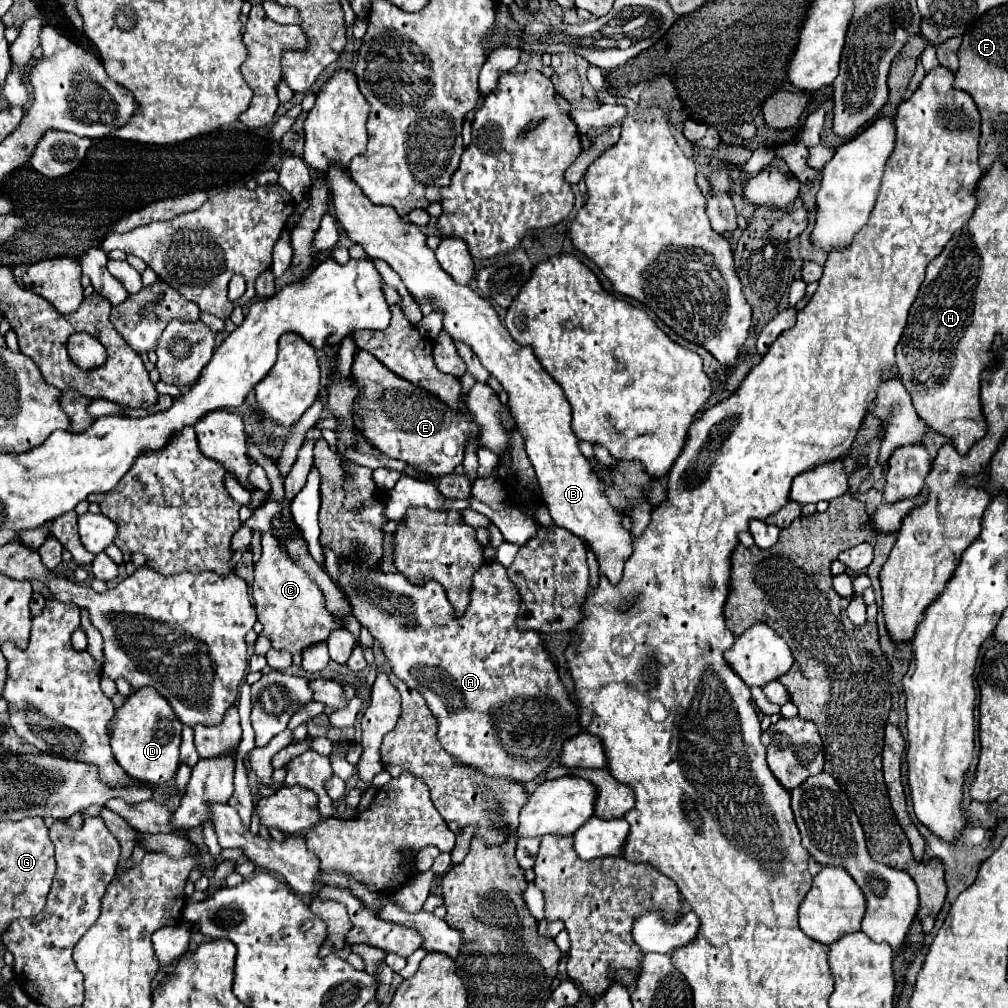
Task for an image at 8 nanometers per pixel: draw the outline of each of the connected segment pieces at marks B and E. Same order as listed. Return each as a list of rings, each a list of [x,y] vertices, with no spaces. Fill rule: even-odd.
[[[333,163],[325,177],[331,187],[337,223],[347,231],[349,239],[361,245],[367,255],[389,263],[403,279],[413,299],[429,299],[431,309],[443,313],[443,331],[449,333],[451,339],[467,343],[483,367],[499,379],[503,389],[509,393],[509,407],[513,409],[511,413],[525,437],[525,449],[535,467],[549,515],[559,527],[565,527],[573,535],[585,539],[597,553],[599,571],[605,573],[611,583],[619,583],[623,561],[631,553],[631,533],[621,527],[619,513],[607,503],[599,479],[595,479],[589,461],[577,447],[579,439],[571,429],[571,407],[561,387],[537,363],[533,349],[529,345],[519,345],[509,335],[487,299],[479,297],[475,289],[459,285],[441,269],[417,225],[405,223],[405,219],[389,205],[371,203],[363,195],[361,187],[351,179],[347,167]]]
[[[363,349],[355,351],[351,381],[359,387],[359,397],[353,403],[357,429],[383,455],[405,461],[419,473],[433,477],[453,473],[463,461],[467,437],[479,437],[479,425],[475,425],[471,415],[447,409],[435,395],[407,383]]]

